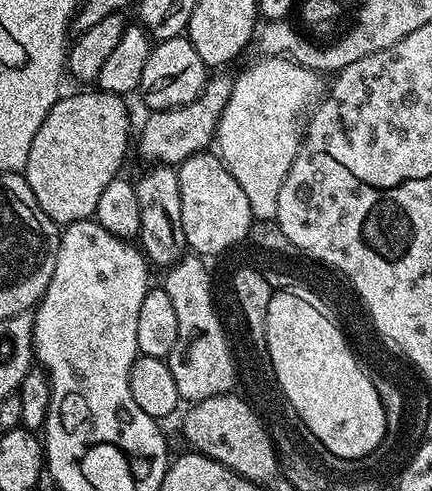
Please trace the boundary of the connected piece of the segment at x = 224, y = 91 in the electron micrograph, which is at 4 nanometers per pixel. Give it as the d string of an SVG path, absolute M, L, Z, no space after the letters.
M215 73L208 78L203 92L193 101L180 107L151 111L144 121L143 128L137 131L137 147L144 151L155 165L178 165L189 157L206 152L215 139L215 130L219 127L219 118L229 101L232 76L227 73Z

